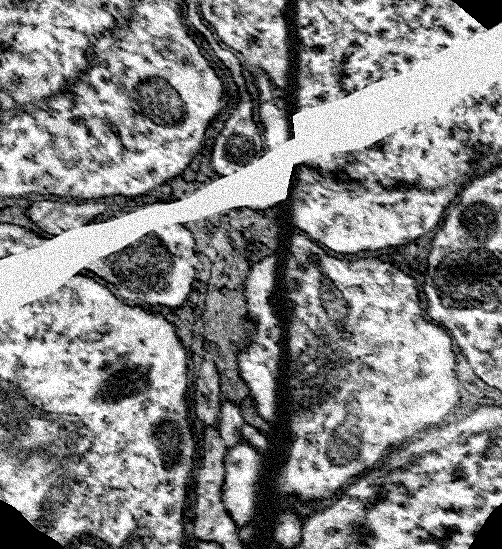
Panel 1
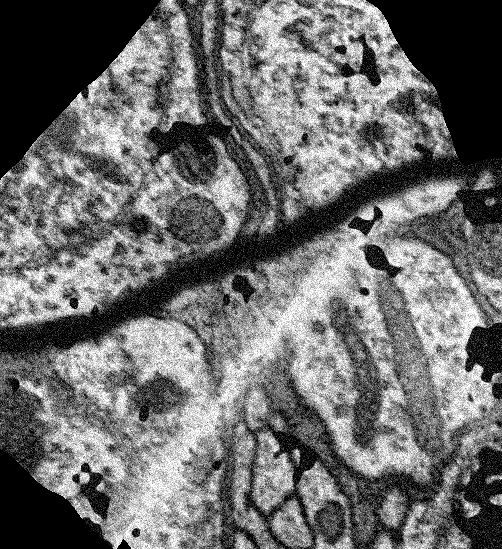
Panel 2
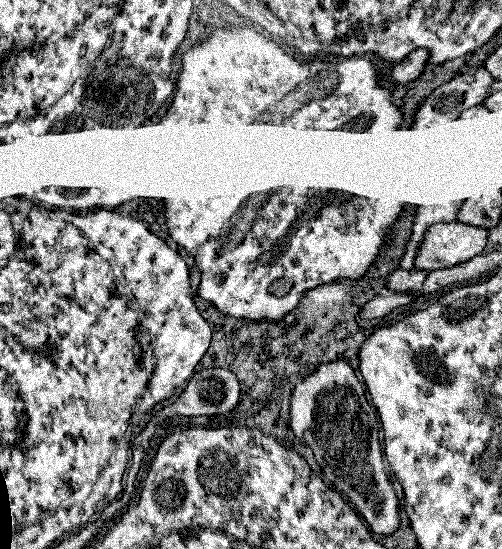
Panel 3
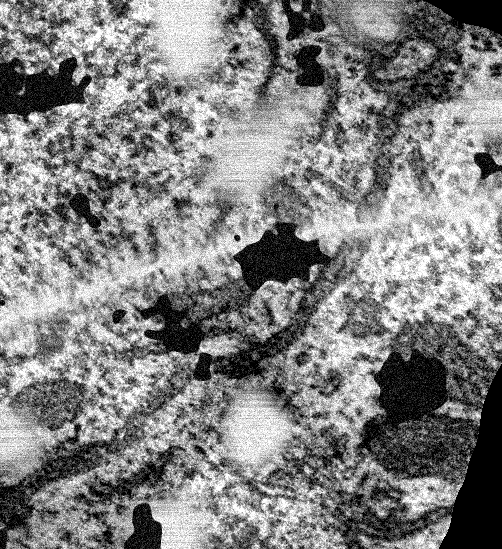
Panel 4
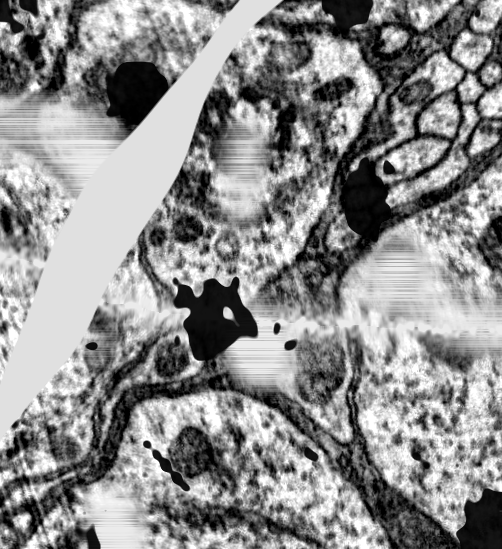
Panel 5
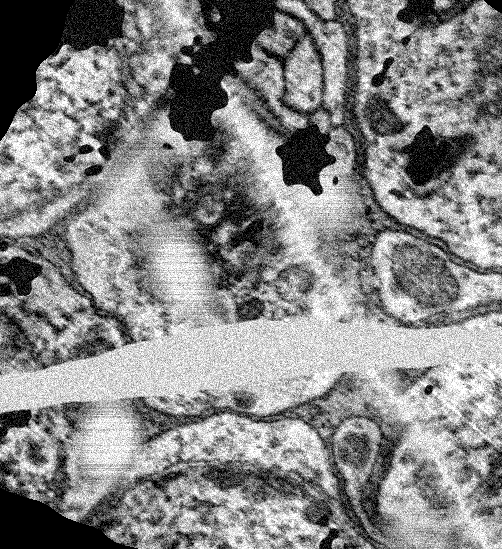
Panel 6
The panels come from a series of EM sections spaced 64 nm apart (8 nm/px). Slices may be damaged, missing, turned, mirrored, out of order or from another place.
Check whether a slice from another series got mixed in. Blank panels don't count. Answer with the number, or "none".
4

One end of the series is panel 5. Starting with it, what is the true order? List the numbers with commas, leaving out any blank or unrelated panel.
5, 6, 1, 3, 2

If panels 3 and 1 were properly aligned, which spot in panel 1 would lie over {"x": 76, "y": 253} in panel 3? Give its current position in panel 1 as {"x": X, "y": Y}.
{"x": 408, "y": 171}

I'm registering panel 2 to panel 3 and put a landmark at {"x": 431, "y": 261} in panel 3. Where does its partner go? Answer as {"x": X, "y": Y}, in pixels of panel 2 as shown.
{"x": 263, "y": 453}

